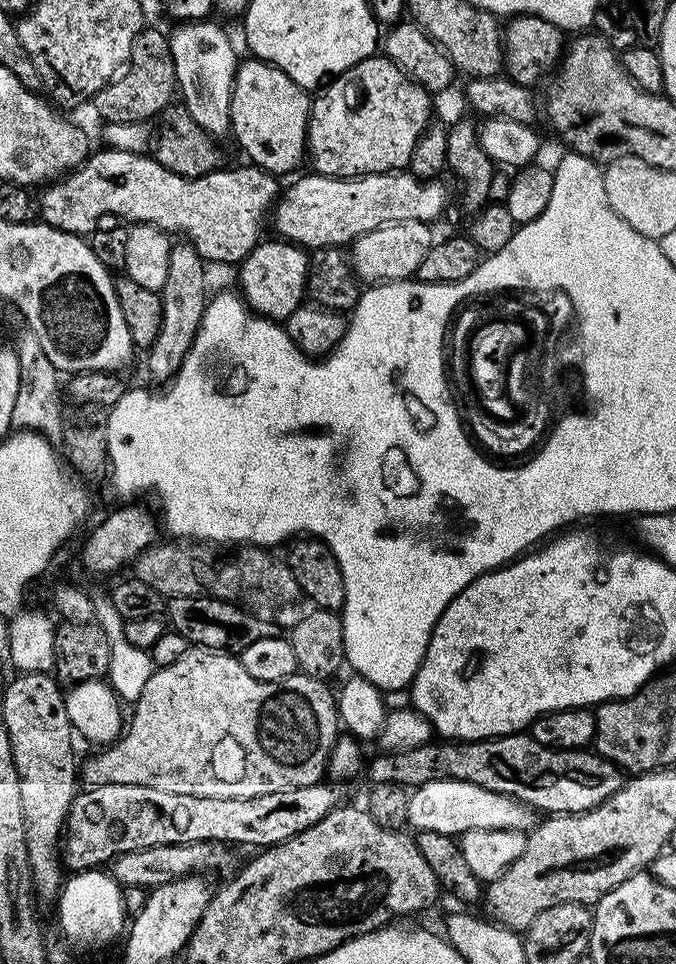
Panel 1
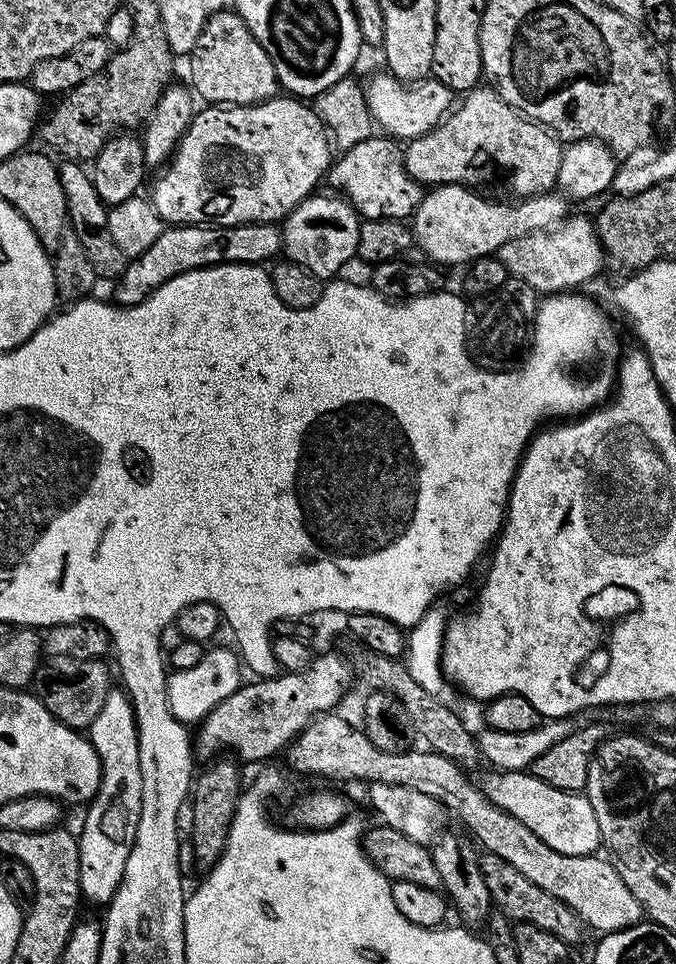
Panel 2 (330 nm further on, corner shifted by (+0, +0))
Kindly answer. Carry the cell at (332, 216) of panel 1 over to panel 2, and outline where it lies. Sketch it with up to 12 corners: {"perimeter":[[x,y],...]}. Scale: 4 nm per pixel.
{"perimeter":[[477,86],[407,141],[421,186],[556,188],[562,144]]}

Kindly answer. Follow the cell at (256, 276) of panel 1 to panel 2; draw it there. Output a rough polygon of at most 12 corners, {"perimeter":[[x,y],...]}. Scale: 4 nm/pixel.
{"perimeter":[[308,196],[284,217],[283,255],[325,282],[358,250],[343,196]]}

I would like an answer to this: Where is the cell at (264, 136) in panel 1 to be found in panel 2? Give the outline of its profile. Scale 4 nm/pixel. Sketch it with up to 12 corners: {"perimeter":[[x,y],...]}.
{"perimeter":[[235,10],[211,16],[190,53],[209,105],[281,91],[270,54]]}

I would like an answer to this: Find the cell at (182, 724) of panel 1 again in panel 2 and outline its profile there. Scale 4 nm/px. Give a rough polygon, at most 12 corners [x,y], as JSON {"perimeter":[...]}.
{"perimeter":[[317,716],[288,745],[308,776],[410,786],[484,852],[607,934],[642,909],[611,860],[560,854],[455,760],[386,754]]}

